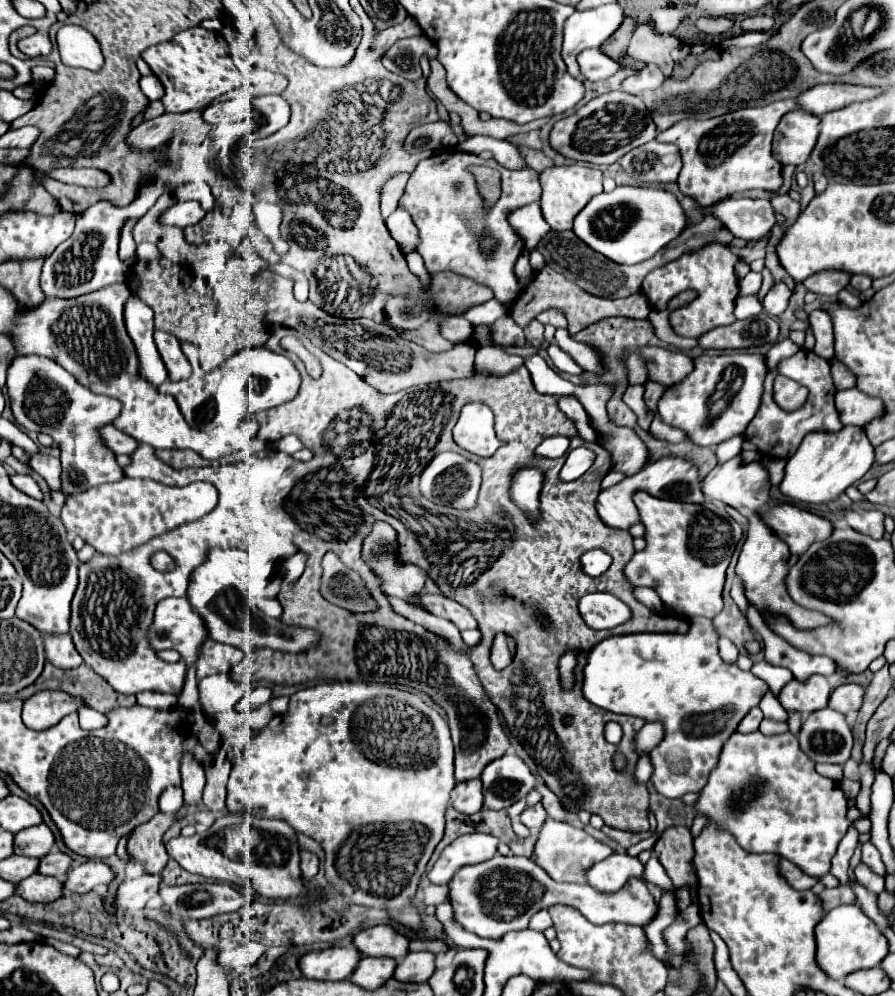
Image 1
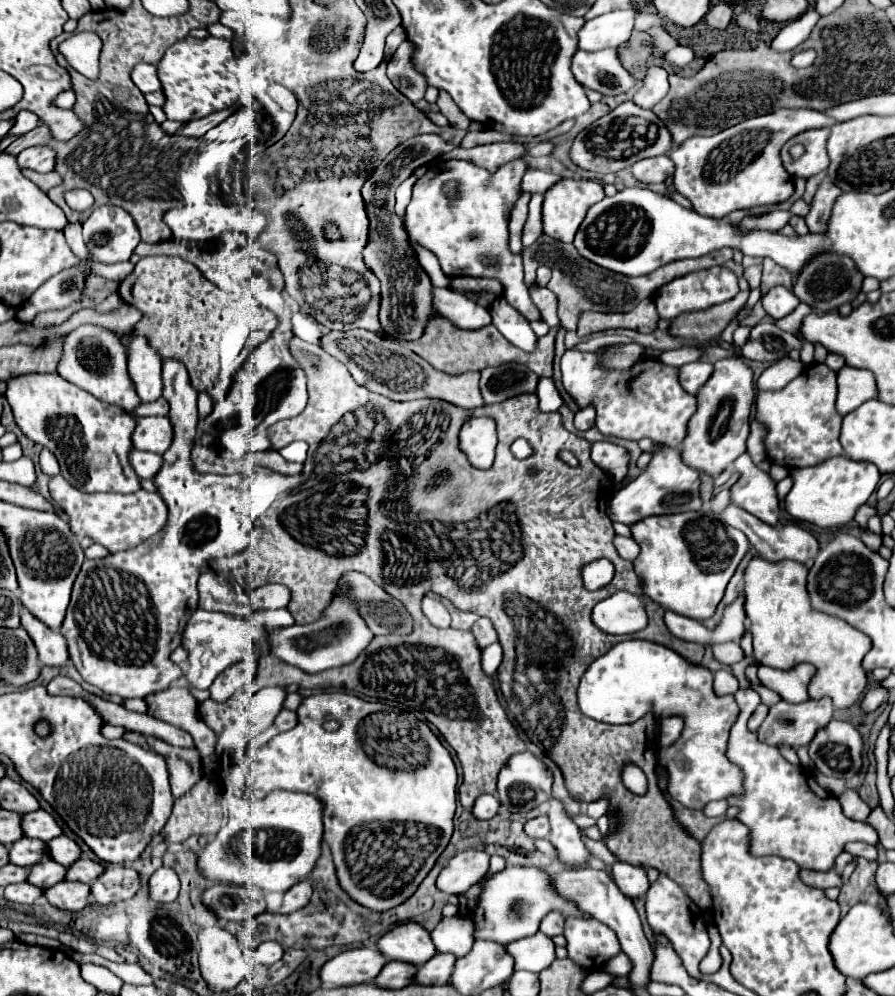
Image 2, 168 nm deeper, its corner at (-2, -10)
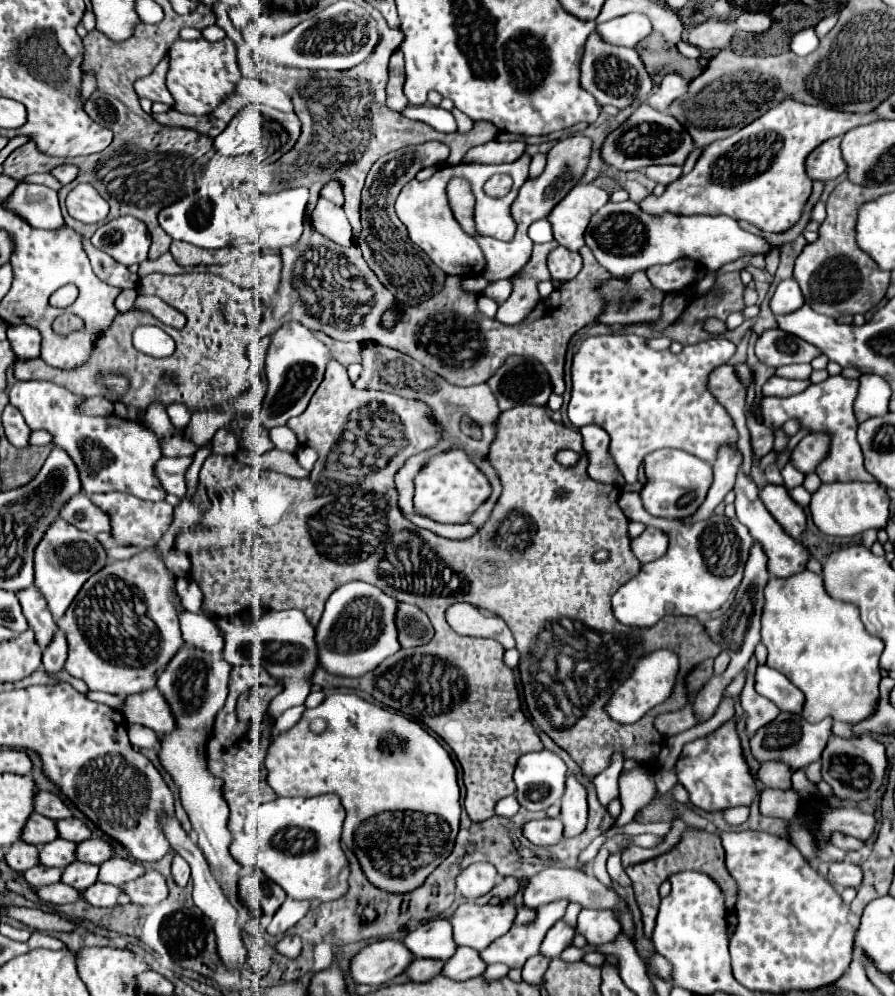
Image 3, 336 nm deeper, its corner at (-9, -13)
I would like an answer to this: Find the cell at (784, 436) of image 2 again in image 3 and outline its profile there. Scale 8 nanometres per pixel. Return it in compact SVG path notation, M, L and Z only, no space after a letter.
M842 375L828 377L826 381L818 385L810 385L806 391L786 397L786 399L776 399L776 397L766 397L762 401L762 413L764 413L764 425L770 429L782 427L788 419L800 419L802 427L808 427L810 431L824 431L832 435L832 447L828 457L818 465L816 473L822 479L822 483L834 483L834 481L872 481L878 483L866 469L864 469L864 459L860 445L856 441L856 429L858 421L854 417L854 401L858 395L858 381L856 379L846 379Z

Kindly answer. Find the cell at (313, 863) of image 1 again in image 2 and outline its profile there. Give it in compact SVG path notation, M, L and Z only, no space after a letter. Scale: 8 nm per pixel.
M301 880L301 884L295 884L291 890L285 892L285 898L283 898L283 904L281 904L279 912L281 914L295 912L295 910L307 906L309 898L311 898L311 882L309 880Z

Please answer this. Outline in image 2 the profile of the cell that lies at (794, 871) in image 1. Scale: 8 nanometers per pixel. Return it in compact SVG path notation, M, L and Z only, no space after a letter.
M801 870L799 872L801 880L807 884L807 886L813 886L813 888L833 888L833 886L841 886L841 876L831 870L831 872L813 872L813 870Z

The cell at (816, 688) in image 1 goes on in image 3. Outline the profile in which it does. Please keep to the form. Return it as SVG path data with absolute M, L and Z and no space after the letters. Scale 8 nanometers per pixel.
M780 713L774 721L770 721L766 727L758 729L752 737L750 737L750 749L754 759L762 765L766 761L778 761L778 763L786 763L788 767L792 767L792 771L796 769L804 769L814 761L820 761L820 755L828 743L830 737L830 727L832 727L832 719L824 719L820 723L808 723L802 719L802 715L794 715L794 713Z

